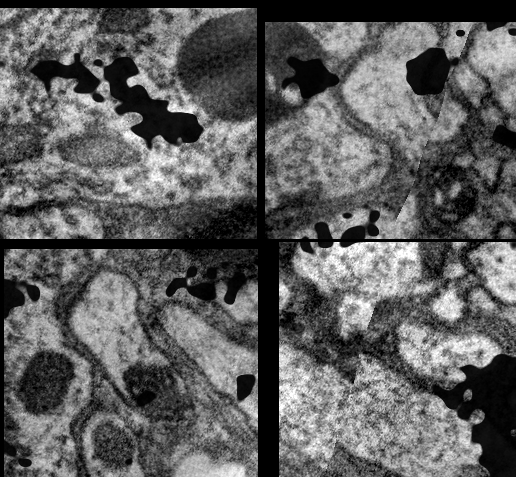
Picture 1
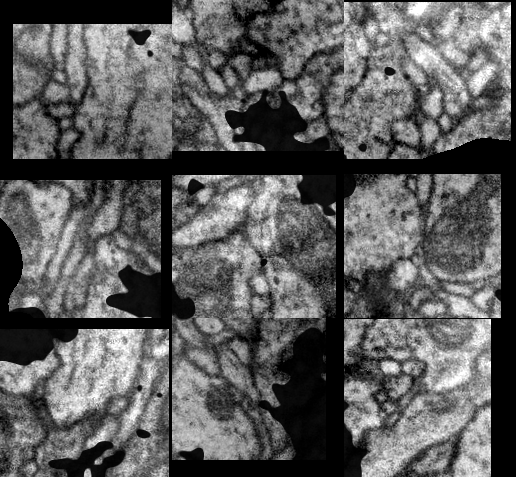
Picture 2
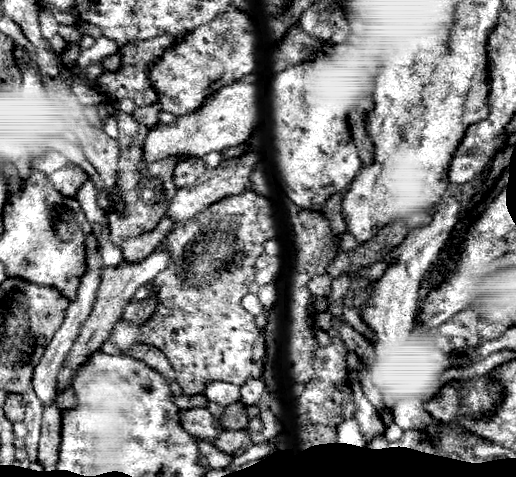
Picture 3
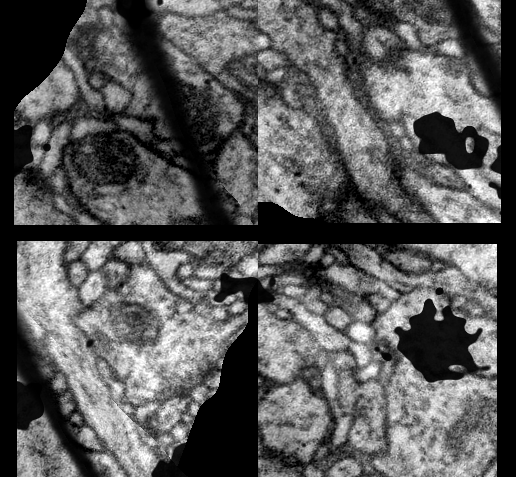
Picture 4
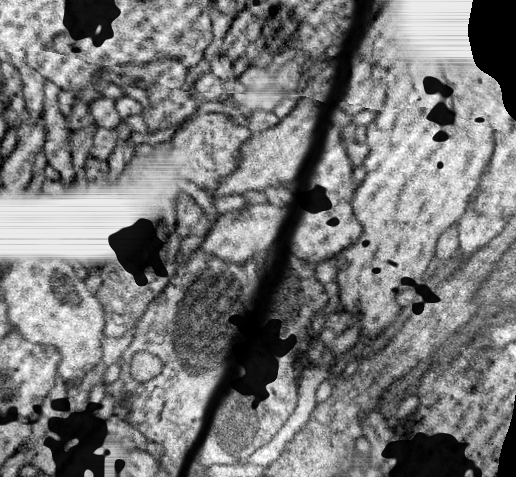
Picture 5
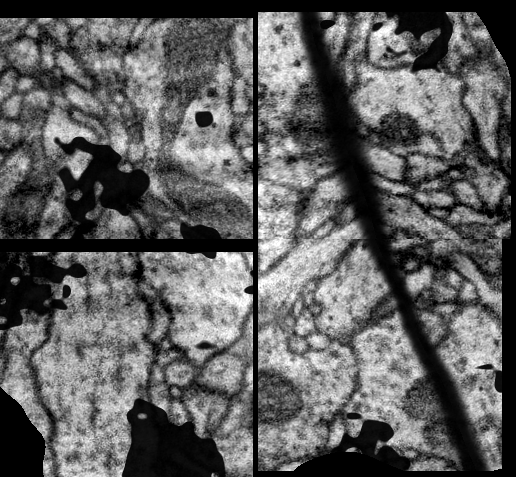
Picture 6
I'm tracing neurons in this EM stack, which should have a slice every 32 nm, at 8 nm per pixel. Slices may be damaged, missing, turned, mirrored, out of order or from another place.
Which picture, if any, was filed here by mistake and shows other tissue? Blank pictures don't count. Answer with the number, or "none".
1

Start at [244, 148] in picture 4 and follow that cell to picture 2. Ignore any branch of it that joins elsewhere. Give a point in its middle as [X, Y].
[227, 212]

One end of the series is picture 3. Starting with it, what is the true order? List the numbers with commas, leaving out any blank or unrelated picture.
3, 6, 2, 5, 4

